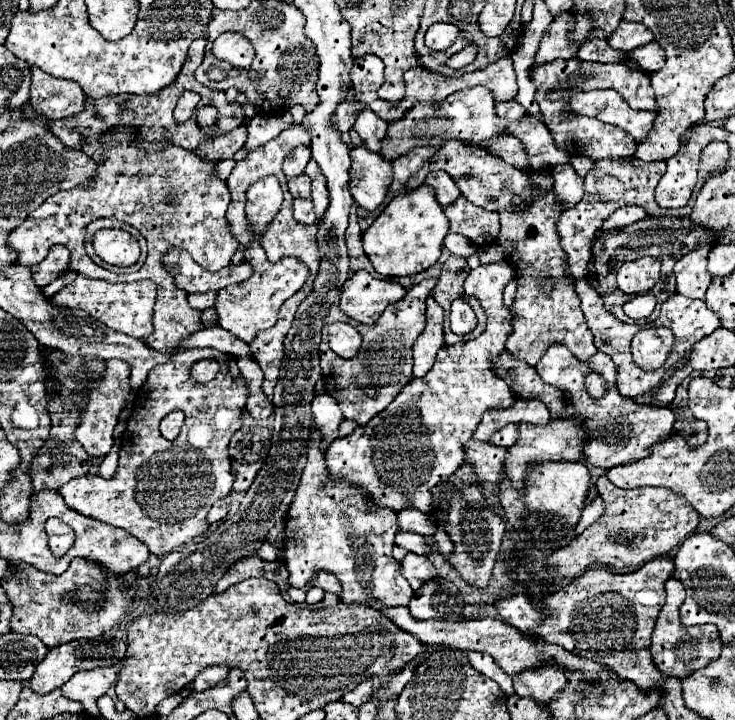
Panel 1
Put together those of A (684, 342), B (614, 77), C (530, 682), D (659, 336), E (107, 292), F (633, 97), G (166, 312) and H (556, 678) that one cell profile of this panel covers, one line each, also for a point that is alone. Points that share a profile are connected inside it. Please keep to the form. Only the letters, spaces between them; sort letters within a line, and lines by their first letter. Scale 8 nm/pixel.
A
B F
C H
D
E
G

